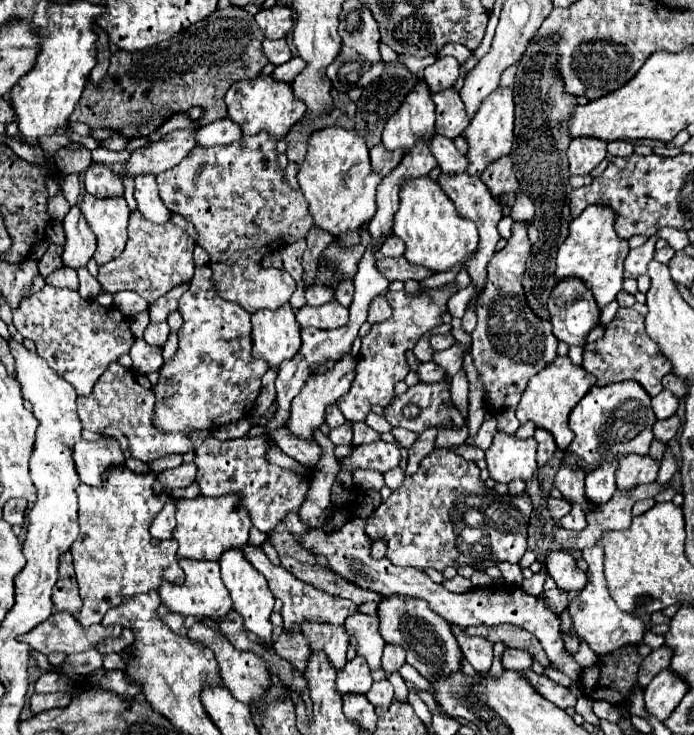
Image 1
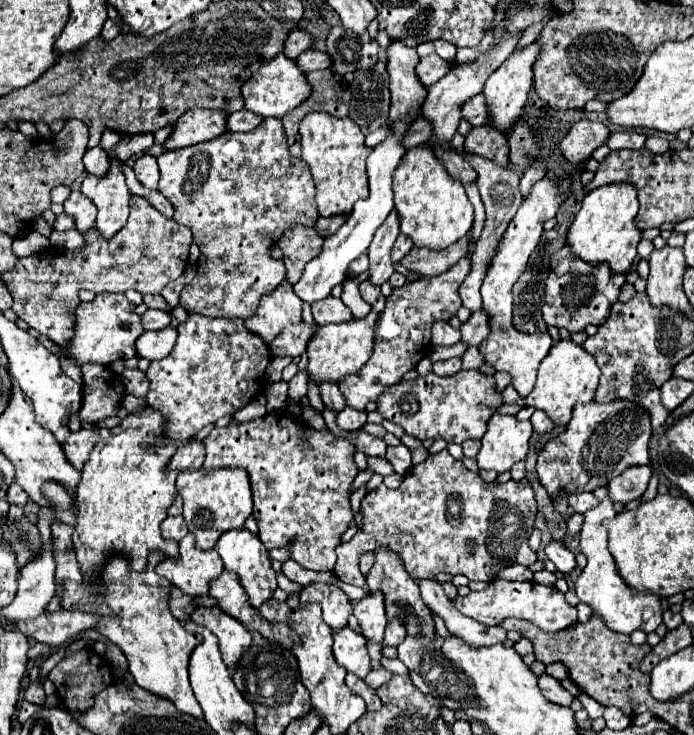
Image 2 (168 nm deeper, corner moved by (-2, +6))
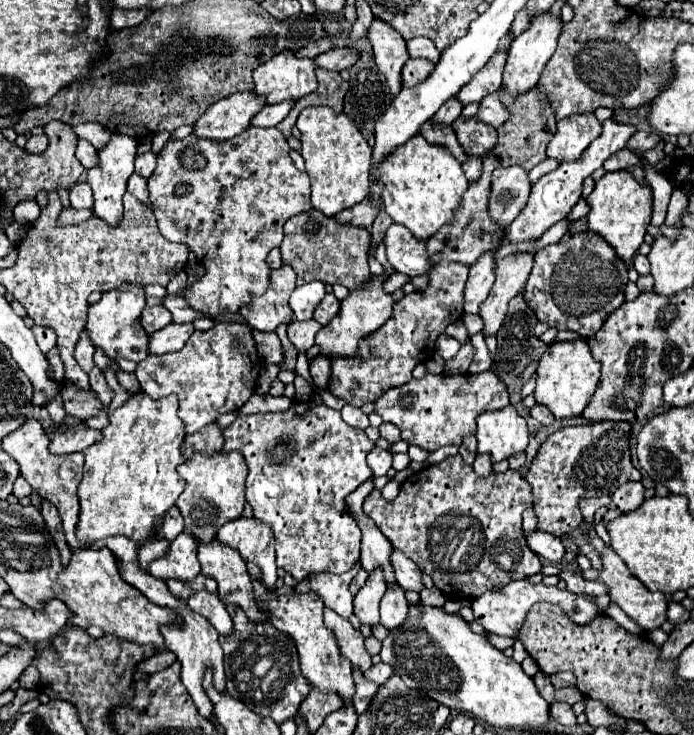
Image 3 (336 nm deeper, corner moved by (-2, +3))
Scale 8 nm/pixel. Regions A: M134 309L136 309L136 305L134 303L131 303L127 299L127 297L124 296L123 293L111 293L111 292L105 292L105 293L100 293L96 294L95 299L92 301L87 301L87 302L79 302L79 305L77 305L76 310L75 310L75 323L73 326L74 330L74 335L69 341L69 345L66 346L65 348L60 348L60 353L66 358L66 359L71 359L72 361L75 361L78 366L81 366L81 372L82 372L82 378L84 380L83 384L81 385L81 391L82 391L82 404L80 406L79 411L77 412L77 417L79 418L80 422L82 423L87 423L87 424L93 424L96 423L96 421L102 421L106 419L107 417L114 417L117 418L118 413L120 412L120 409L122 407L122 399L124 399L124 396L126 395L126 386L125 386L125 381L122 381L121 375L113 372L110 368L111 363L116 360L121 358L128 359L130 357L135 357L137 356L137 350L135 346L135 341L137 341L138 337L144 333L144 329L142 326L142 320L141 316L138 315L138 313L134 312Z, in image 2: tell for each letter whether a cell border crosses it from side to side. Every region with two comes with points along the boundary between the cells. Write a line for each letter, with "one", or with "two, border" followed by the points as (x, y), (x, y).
A: two, border (80, 365), (84, 363), (99, 363), (109, 367)

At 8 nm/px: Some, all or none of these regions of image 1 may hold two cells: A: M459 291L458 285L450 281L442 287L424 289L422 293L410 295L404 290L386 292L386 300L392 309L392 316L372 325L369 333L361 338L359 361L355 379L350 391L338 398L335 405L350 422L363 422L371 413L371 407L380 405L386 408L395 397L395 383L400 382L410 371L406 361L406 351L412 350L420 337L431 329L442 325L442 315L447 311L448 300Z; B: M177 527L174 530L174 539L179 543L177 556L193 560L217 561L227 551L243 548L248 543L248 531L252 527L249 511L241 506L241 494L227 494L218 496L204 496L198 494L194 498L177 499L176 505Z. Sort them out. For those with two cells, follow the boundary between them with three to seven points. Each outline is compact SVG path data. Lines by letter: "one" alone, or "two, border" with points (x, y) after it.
A: one
B: one

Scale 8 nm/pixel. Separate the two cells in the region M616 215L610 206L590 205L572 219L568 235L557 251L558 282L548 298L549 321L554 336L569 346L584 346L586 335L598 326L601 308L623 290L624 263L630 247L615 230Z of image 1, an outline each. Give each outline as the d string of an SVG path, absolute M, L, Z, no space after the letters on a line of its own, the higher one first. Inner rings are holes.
M596 204L590 205L582 211L579 217L572 219L572 222L569 224L568 235L557 251L557 267L555 271L557 280L569 277L580 278L581 282L585 282L585 286L588 286L589 290L592 291L598 308L603 308L606 304L615 300L616 294L623 290L623 282L626 277L624 263L631 248L628 247L628 240L622 239L616 233L615 222L616 215L612 207Z
M569 277L558 280L548 298L549 321L554 336L569 346L584 346L586 335L598 326L601 308L597 307L593 293L580 278Z

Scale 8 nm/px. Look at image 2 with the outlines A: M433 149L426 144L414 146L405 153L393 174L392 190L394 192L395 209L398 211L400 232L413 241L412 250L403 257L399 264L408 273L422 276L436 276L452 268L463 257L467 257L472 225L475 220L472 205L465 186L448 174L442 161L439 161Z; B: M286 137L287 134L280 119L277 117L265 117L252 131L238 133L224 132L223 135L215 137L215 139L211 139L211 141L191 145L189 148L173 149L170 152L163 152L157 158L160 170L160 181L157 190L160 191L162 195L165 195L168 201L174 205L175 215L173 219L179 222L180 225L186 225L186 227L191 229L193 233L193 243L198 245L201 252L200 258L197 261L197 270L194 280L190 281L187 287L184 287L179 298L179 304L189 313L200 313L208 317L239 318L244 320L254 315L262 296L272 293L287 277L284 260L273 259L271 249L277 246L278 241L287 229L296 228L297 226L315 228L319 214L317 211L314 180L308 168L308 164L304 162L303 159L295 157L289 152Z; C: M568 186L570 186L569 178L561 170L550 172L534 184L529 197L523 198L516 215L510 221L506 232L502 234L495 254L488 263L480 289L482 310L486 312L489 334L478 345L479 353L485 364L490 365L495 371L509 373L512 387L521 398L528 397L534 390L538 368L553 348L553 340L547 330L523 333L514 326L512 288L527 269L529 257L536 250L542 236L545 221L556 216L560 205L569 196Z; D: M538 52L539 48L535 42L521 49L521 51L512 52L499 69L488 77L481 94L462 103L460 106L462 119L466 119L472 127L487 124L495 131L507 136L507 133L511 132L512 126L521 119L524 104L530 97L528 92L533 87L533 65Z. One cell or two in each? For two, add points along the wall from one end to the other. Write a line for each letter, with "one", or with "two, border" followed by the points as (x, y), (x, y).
A: two, border (470, 234), (466, 234), (455, 243), (440, 251), (413, 246)
B: one
C: one
D: two, border (481, 94), (485, 99), (485, 110), (488, 116), (487, 123)

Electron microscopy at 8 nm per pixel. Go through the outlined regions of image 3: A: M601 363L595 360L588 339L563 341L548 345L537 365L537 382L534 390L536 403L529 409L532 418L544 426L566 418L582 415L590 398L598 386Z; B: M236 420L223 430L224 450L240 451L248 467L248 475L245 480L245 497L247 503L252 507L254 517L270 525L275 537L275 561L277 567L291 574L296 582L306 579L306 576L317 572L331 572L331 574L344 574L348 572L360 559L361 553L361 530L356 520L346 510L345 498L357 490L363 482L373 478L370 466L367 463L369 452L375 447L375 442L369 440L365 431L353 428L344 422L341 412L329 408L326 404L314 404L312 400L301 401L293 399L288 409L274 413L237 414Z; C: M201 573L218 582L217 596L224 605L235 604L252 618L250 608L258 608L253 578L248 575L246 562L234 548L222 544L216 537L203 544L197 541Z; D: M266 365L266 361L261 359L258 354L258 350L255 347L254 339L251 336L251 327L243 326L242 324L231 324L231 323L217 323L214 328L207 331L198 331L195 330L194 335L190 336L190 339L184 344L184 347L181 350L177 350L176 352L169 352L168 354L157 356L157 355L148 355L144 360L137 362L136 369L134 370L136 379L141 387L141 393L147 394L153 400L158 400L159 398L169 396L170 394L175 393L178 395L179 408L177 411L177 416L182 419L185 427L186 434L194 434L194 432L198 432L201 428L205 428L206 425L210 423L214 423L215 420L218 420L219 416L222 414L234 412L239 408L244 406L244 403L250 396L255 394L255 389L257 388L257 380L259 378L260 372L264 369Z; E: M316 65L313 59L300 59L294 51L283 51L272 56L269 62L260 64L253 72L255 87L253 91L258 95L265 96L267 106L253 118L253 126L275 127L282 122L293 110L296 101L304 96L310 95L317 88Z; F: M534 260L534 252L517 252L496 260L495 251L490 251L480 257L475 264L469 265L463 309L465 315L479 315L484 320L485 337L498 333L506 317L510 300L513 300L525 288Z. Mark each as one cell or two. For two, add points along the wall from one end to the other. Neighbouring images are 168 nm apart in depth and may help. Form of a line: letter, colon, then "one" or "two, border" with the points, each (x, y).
A: two, border (536, 403), (545, 405), (556, 421)
B: one
C: one
D: one
E: two, border (295, 101), (293, 99), (283, 99), (278, 103), (269, 103), (267, 105)
F: two, border (497, 260), (493, 269), (493, 283), (481, 302), (479, 314)

